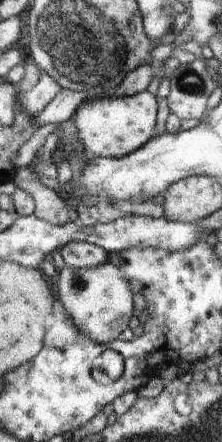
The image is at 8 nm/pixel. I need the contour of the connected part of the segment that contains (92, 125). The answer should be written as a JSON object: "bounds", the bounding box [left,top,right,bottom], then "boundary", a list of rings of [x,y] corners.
{"bounds":[75,90,157,158],"boundary":[[[148,90],[132,95],[113,95],[85,101],[75,113],[75,128],[82,148],[89,155],[119,158],[139,150],[151,137],[157,124],[157,96]]]}

